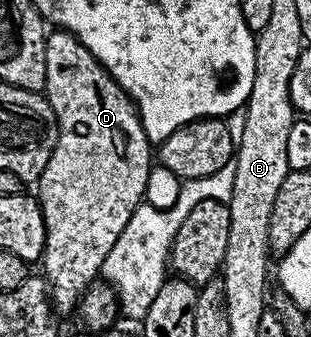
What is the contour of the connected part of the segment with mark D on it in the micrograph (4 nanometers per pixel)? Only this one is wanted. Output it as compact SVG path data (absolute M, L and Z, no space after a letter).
M62 28L52 29L47 34L47 43L45 44L45 88L42 93L53 108L59 135L55 145L55 154L49 156L49 164L45 164L45 172L41 172L37 183L39 207L45 220L45 248L43 249L43 257L41 259L41 267L43 266L41 274L42 277L47 279L47 285L51 291L51 304L55 308L56 315L74 315L83 298L83 294L100 277L102 265L105 264L105 258L109 255L109 250L116 243L118 234L124 231L125 224L128 224L134 210L144 201L149 172L153 165L153 144L147 139L147 133L139 119L138 109L135 103L132 102L131 97L119 87L115 77L95 59L93 52L89 52L89 48L85 48L85 44L81 44L73 35L68 34Z

